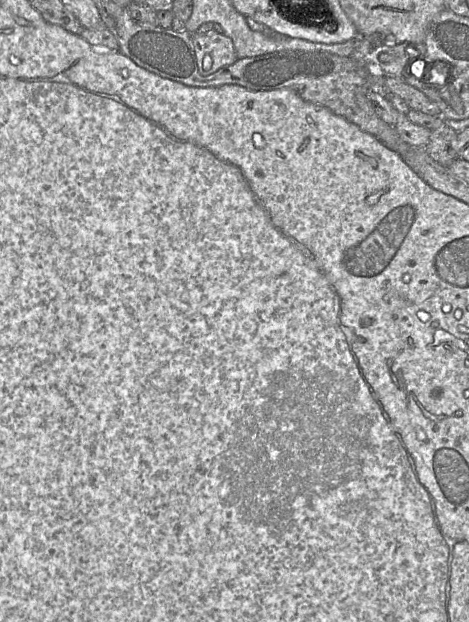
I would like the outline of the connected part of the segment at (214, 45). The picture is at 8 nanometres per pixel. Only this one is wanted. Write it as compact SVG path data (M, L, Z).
M224 33L193 34L191 39L202 76L209 76L238 60L233 41Z

